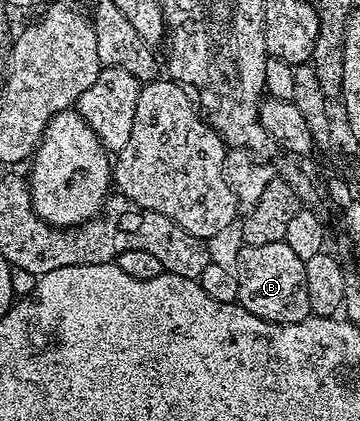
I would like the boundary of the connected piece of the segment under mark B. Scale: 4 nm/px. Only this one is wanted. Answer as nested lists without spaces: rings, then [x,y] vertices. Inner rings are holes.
[[[285,242],[273,245],[243,245],[240,246],[239,256],[233,262],[233,270],[237,277],[237,300],[253,317],[261,317],[270,323],[300,323],[311,315],[309,305],[309,285],[305,281],[305,261],[289,249]]]

